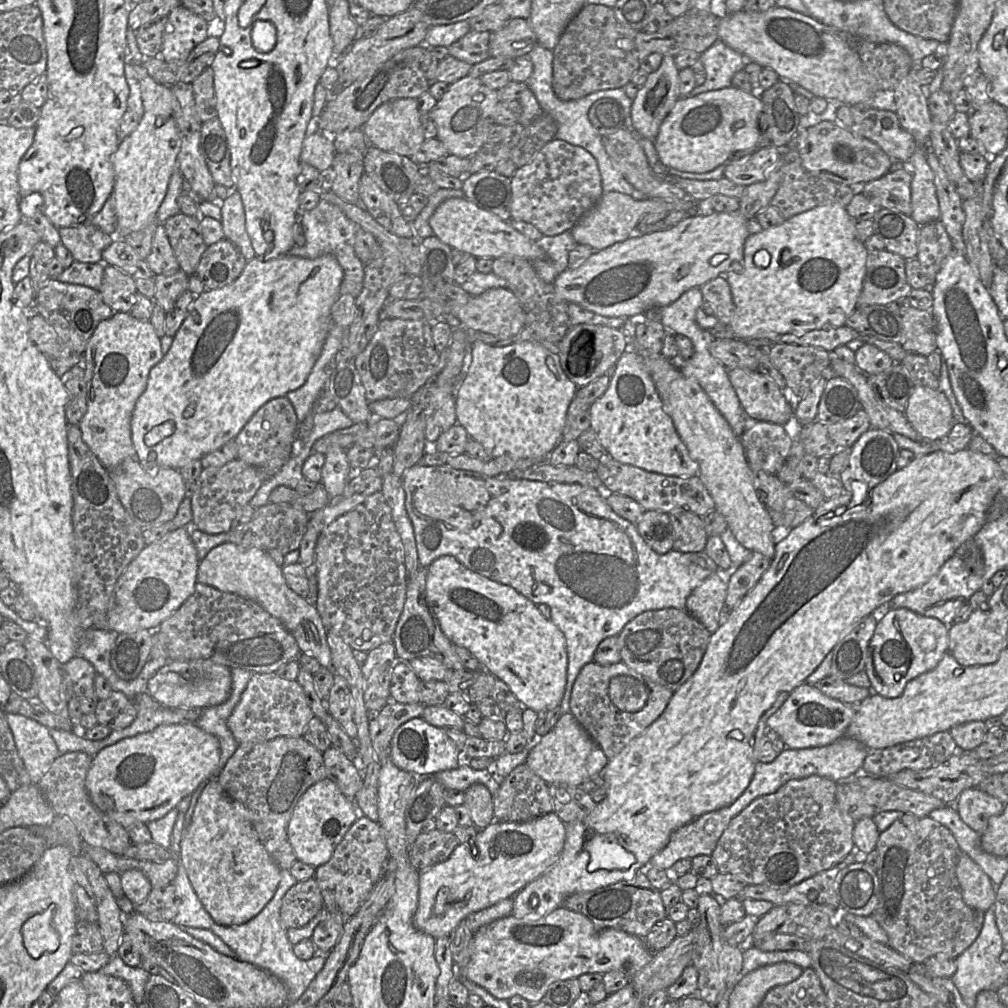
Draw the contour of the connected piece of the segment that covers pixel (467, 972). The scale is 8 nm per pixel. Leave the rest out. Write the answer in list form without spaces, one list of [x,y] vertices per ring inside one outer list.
[[[559,907],[537,920],[508,915],[481,927],[473,934],[469,963],[457,968],[457,974],[485,988],[496,998],[509,1000],[519,995],[530,1003],[537,1003],[542,1001],[555,981],[578,978],[582,974],[620,971],[631,979],[652,960],[653,955],[645,939],[614,928],[599,928],[586,916]]]

